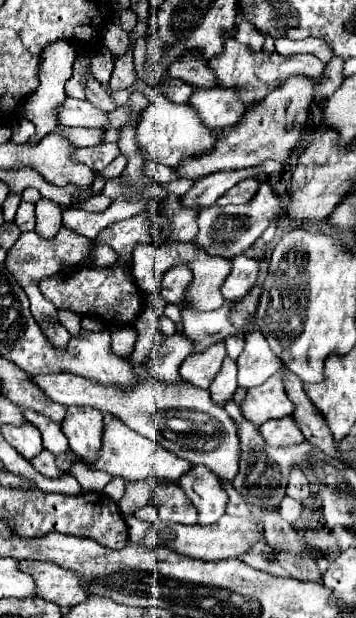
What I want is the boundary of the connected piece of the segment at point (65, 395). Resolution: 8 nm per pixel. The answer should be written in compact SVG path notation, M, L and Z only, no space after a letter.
M74 374L36 376L34 382L46 392L46 396L50 396L58 404L92 406L100 412L110 412L118 416L130 430L150 438L176 456L192 464L208 466L220 480L232 482L236 478L240 460L238 426L232 418L228 418L224 408L220 408L218 404L214 404L212 408L210 392L204 388L196 388L182 378L178 382L168 382L156 380L156 376L150 376L144 382L140 380L140 384L136 384L136 388L132 388L132 392L128 394L120 392L120 388L92 384L92 380Z

